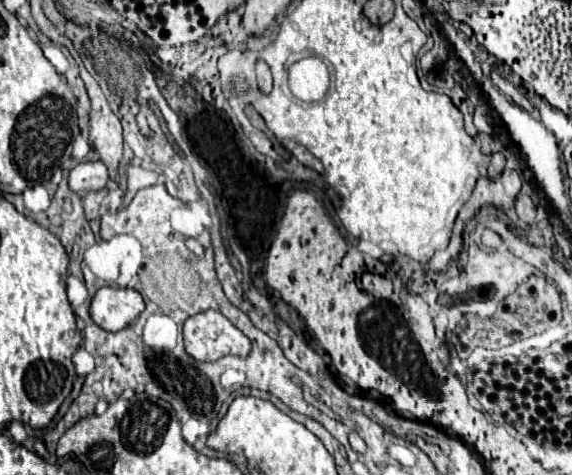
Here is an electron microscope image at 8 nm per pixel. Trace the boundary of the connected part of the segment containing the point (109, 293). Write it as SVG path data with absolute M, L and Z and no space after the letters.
M99 288L91 302L91 318L109 332L129 326L145 310L141 294L133 288Z

